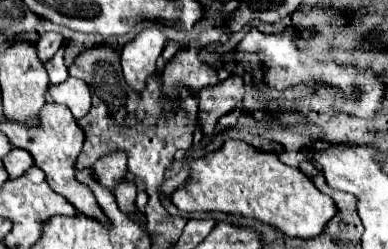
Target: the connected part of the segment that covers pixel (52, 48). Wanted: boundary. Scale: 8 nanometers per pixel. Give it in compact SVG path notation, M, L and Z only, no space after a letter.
M45 30L41 36L39 36L39 42L35 44L37 46L37 54L41 58L41 62L53 58L53 54L61 48L63 44L63 36L59 32L53 32L53 30Z

